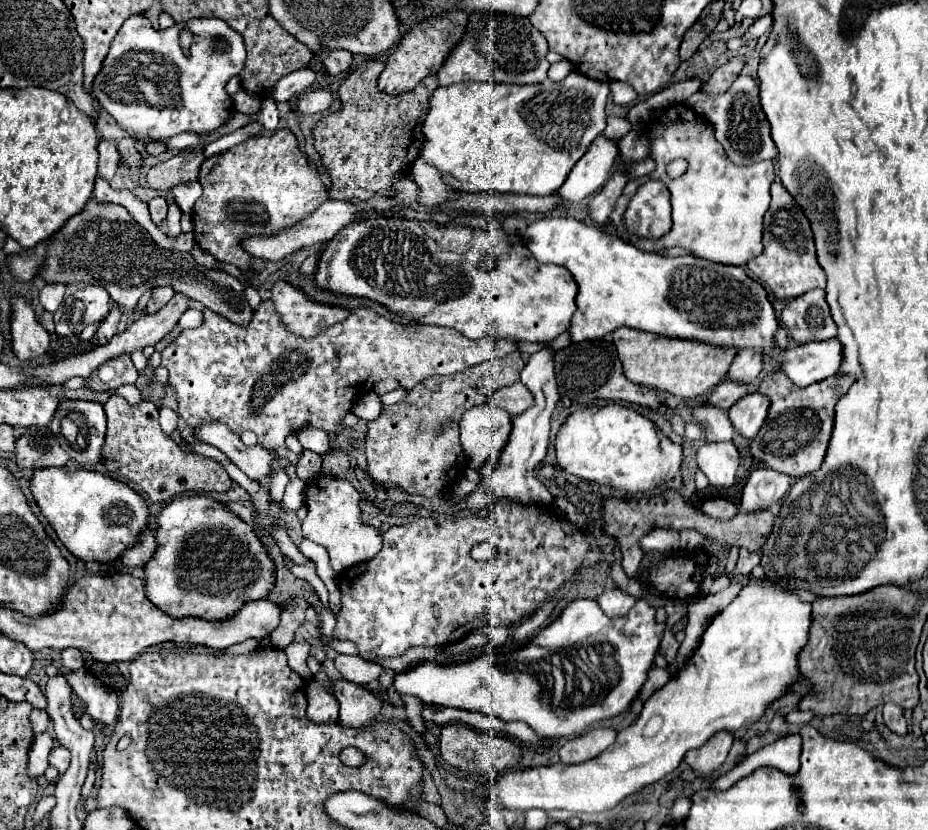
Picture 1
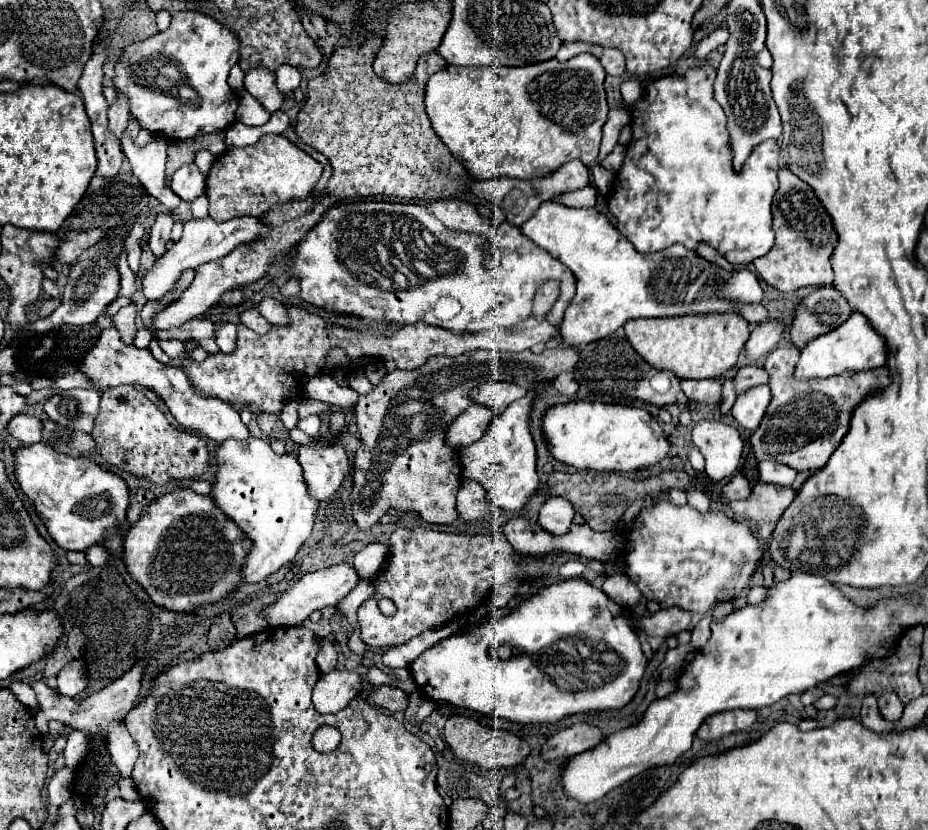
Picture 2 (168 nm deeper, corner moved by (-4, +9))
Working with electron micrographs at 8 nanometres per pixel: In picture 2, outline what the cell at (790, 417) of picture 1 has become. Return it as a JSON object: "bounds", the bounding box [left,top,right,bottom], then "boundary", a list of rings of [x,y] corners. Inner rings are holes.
{"bounds":[750,347,888,471],"boundary":[[[778,347],[766,361],[764,369],[770,375],[772,401],[758,429],[750,435],[752,451],[758,461],[776,461],[796,471],[818,471],[824,467],[848,431],[848,421],[854,407],[874,389],[888,385],[886,367],[868,371],[844,371],[842,375],[810,381],[794,381],[794,365],[798,361],[796,347]]]}

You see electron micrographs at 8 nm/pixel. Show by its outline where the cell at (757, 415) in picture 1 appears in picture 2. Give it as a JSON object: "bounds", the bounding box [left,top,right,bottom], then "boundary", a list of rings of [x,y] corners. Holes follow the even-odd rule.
{"bounds":[732,385,770,431],"boundary":[[[768,385],[752,387],[738,395],[732,407],[732,417],[740,423],[740,427],[754,431],[760,425],[768,403],[770,403],[770,387]]]}

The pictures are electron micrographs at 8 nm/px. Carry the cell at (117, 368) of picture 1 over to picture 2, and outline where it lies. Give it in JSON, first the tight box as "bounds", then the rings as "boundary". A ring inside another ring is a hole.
{"bounds":[114,305,136,345],"boundary":[[[134,305],[122,307],[122,309],[114,315],[114,325],[116,325],[118,333],[120,333],[122,343],[134,345],[134,335],[136,335],[134,319],[136,319],[136,307],[134,307]]]}

